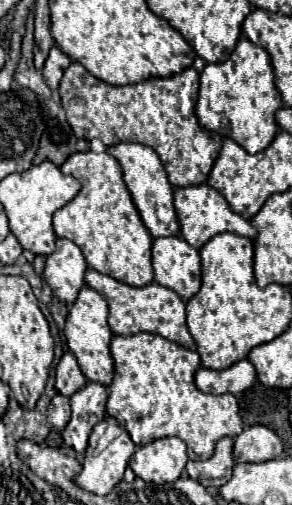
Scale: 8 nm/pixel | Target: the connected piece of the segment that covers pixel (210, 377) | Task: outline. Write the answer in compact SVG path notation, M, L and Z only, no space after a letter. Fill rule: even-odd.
M247 358L237 360L235 364L231 364L225 370L199 368L195 372L195 384L205 394L225 394L225 392L231 392L231 394L237 396L237 394L245 392L247 388L251 388L255 378L257 378L255 368L253 368L253 364Z

